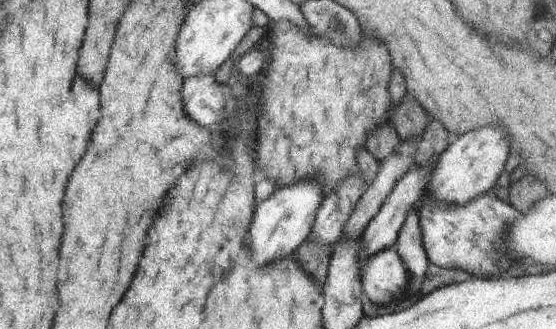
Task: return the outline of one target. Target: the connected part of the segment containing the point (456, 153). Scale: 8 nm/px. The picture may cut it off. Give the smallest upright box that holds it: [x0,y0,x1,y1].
[427,125,510,205]

